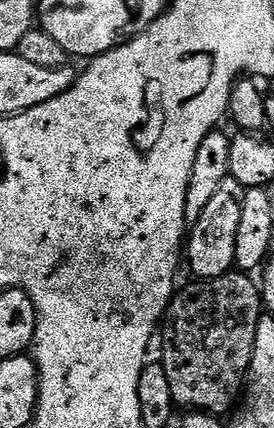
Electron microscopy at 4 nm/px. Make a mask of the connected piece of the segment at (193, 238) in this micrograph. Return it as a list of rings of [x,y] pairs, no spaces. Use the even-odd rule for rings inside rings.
[[[229,175],[218,186],[212,200],[206,205],[206,210],[198,214],[198,222],[190,225],[190,231],[186,236],[186,264],[192,267],[196,280],[213,280],[233,271],[236,263],[234,246],[238,239],[245,191],[242,182]]]

